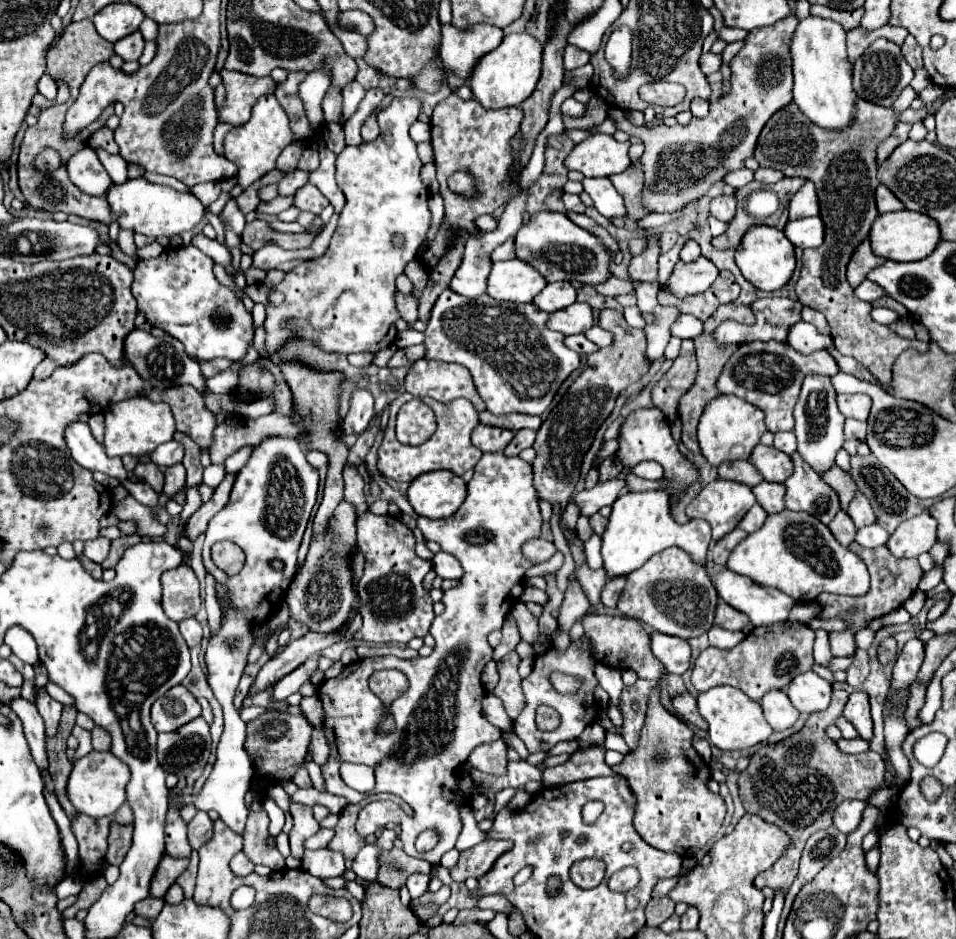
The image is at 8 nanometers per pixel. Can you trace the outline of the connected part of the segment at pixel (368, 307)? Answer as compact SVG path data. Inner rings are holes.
M396 98L390 102L388 108L378 112L380 122L380 138L360 146L346 146L336 158L336 182L346 196L346 206L340 214L338 228L332 236L328 252L318 260L300 262L288 276L274 288L276 292L284 294L284 302L280 306L272 306L268 296L270 288L264 284L248 284L244 288L246 296L254 302L262 302L266 306L266 342L264 350L270 358L280 346L284 346L292 338L304 338L314 342L324 352L378 352L386 346L378 346L382 342L394 344L396 342L396 320L398 308L394 304L396 294L396 278L404 272L406 264L416 258L418 246L424 242L432 212L428 210L428 190L420 180L422 162L416 154L416 142L408 136L410 126L416 122L420 114L420 102L416 98ZM394 234L404 234L406 244L398 248L392 244Z

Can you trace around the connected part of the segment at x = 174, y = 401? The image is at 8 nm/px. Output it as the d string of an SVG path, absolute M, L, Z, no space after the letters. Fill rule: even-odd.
M174 386L166 390L146 388L146 394L154 402L168 402L176 418L176 430L188 434L200 448L212 444L212 432L216 426L216 414L204 406L204 398L192 386Z

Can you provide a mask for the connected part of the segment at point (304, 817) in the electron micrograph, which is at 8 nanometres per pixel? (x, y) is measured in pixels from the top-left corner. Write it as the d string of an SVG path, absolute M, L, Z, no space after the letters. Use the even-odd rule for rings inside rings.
M290 804L290 814L294 818L294 826L290 832L290 848L292 848L292 856L296 856L298 860L302 860L304 856L304 840L314 836L320 826L312 816L312 810L304 804Z

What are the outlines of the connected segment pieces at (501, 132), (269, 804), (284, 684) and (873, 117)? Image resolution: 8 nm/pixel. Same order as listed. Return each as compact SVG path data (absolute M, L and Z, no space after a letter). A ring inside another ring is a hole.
M458 96L444 98L430 118L432 126L432 148L434 148L434 166L438 172L440 182L440 194L446 200L446 214L440 224L440 230L432 244L424 248L418 254L418 260L426 268L426 272L432 272L432 268L438 264L438 260L446 254L450 246L450 232L464 230L468 234L478 232L474 220L482 214L494 214L500 206L506 206L508 200L518 196L520 188L520 174L514 170L514 154L510 140L516 136L522 122L522 108L500 108L500 110L484 110L476 100L462 100ZM458 170L470 172L476 176L476 200L468 200L464 196L454 194L446 178Z
M264 798L264 808L270 816L270 828L268 828L270 836L278 836L282 832L282 826L284 826L284 812L272 798Z
M310 658L306 660L300 668L296 668L294 672L290 672L288 676L284 676L282 680L278 680L274 684L274 690L272 690L272 700L278 702L278 700L286 700L290 694L298 692L298 688L308 682L308 678L312 676L312 672L318 668L318 660L316 658Z
M866 100L856 102L856 118L850 128L844 130L822 130L796 108L788 104L778 110L762 128L754 158L760 166L780 170L784 176L800 176L816 184L820 200L820 218L824 222L824 244L818 248L804 250L802 254L802 272L796 284L796 296L800 304L822 312L832 328L834 346L864 364L882 384L890 382L890 368L906 348L916 348L926 352L928 344L920 340L906 340L892 332L888 326L876 324L870 318L872 306L854 296L854 290L846 282L844 270L846 264L858 248L860 242L868 238L868 232L878 218L876 210L876 188L878 188L878 162L876 148L890 136L896 126L894 110Z

